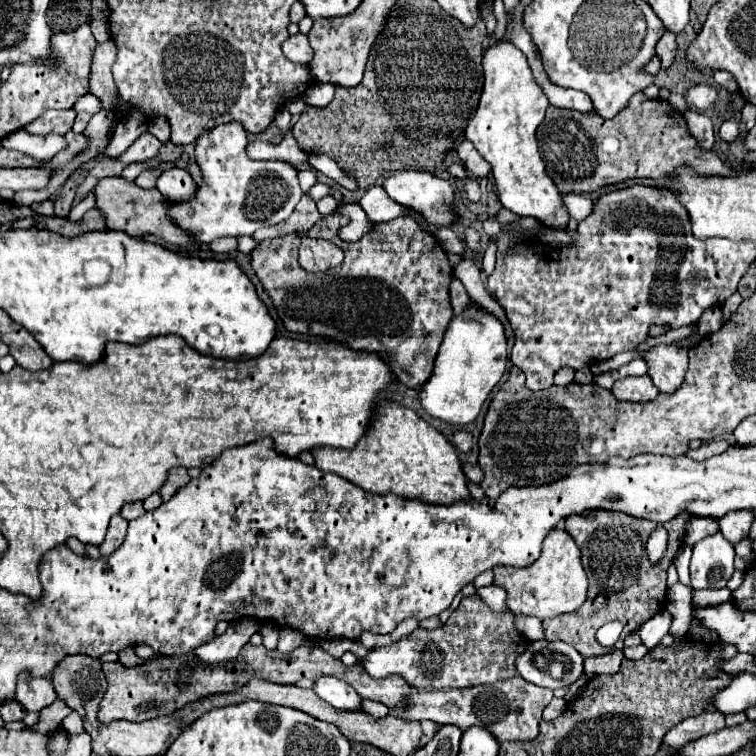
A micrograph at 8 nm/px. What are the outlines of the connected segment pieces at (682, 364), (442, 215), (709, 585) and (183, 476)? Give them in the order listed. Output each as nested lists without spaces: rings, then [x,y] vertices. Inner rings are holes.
[[[659,343],[655,347],[651,347],[643,359],[647,361],[647,375],[651,377],[653,385],[661,391],[661,393],[673,393],[685,377],[687,371],[687,349],[671,343]]]
[[[399,171],[399,173],[389,175],[383,181],[383,189],[395,203],[413,207],[415,211],[427,215],[427,219],[431,223],[435,223],[437,227],[453,225],[453,215],[455,215],[453,213],[453,193],[455,193],[455,189],[449,181],[445,181],[433,173],[427,173],[427,171]]]
[[[721,533],[695,543],[691,557],[693,589],[723,589],[735,571],[733,557],[733,545]]]
[[[173,467],[169,473],[167,473],[167,479],[165,483],[161,485],[159,489],[159,495],[163,501],[167,501],[183,483],[189,481],[189,475],[187,475],[187,469],[185,467]]]

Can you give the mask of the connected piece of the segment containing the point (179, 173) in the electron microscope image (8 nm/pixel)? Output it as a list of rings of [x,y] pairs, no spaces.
[[[173,167],[163,171],[157,181],[157,189],[163,193],[163,197],[169,197],[171,201],[185,201],[197,189],[197,185],[185,169]]]

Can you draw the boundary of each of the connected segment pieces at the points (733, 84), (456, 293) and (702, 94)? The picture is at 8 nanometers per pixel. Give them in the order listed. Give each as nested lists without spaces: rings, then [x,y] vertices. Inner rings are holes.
[[[713,71],[713,79],[715,79],[715,83],[717,83],[719,87],[727,89],[729,93],[737,93],[737,91],[739,91],[737,81],[735,81],[735,77],[733,77],[729,71]]]
[[[453,279],[453,281],[451,281],[449,295],[451,295],[451,307],[453,307],[453,313],[459,315],[461,311],[465,311],[467,303],[469,303],[469,297],[467,297],[467,291],[465,291],[465,287],[463,287],[463,283],[461,283],[459,279]]]
[[[705,83],[693,85],[685,95],[685,107],[687,109],[695,107],[699,111],[705,111],[709,109],[709,105],[715,103],[715,99],[717,99],[717,89],[713,89],[711,85],[705,85]]]

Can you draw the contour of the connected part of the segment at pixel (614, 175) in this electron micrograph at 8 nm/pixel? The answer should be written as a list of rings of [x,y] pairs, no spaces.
[[[639,91],[627,107],[613,119],[601,119],[595,111],[579,113],[573,109],[547,107],[547,115],[537,129],[541,157],[549,177],[557,183],[561,193],[591,193],[605,185],[623,183],[627,179],[645,177],[665,181],[679,165],[689,165],[703,175],[735,175],[737,171],[725,167],[715,151],[695,149],[697,141],[689,133],[685,117],[669,107],[667,101],[649,99]]]

